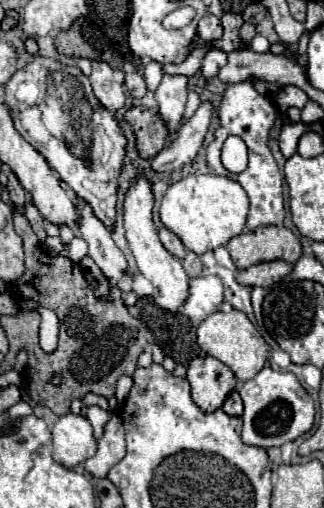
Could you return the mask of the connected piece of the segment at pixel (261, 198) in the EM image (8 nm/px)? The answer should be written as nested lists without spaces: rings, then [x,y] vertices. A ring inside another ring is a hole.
[[[240,82],[240,84],[228,84],[226,92],[224,92],[224,100],[220,104],[220,128],[216,130],[216,138],[214,142],[208,146],[208,166],[220,174],[220,176],[228,176],[232,180],[236,180],[238,184],[242,184],[242,188],[248,192],[250,198],[250,212],[248,212],[248,230],[254,230],[258,226],[266,226],[266,224],[274,224],[280,226],[284,221],[284,198],[283,198],[283,174],[278,168],[278,164],[268,148],[268,134],[270,128],[274,124],[274,100],[266,98],[262,94],[258,94],[250,82]],[[236,134],[244,140],[244,144],[248,146],[248,168],[242,174],[232,174],[228,172],[222,162],[220,162],[220,152],[222,152],[222,144],[224,140]]]

